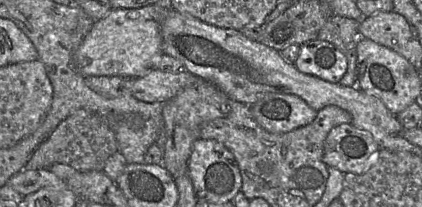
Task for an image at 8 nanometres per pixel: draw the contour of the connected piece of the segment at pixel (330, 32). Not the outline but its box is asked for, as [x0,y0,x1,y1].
[318,16,360,85]

